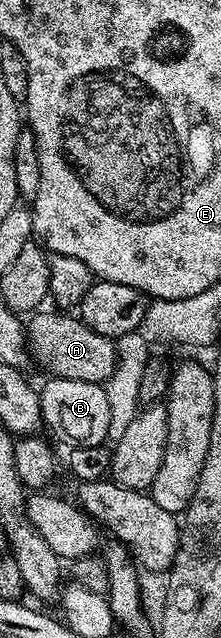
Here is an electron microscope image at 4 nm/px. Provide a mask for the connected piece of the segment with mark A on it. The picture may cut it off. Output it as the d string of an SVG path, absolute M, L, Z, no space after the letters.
M51 310L33 313L28 320L28 346L35 358L50 370L53 377L90 383L105 383L117 363L117 345L113 339L93 332L72 314Z

